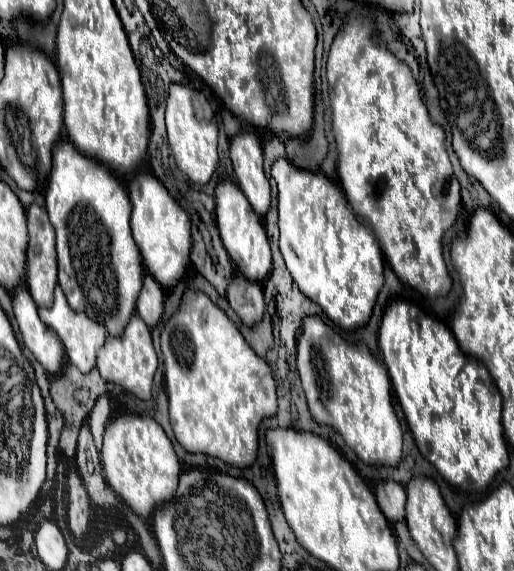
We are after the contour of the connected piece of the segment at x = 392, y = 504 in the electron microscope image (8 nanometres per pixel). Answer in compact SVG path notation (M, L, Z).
M388 480L388 482L378 482L376 484L376 500L378 500L378 506L382 508L384 516L396 524L400 520L404 520L406 516L406 490L402 484L394 482L394 480Z

